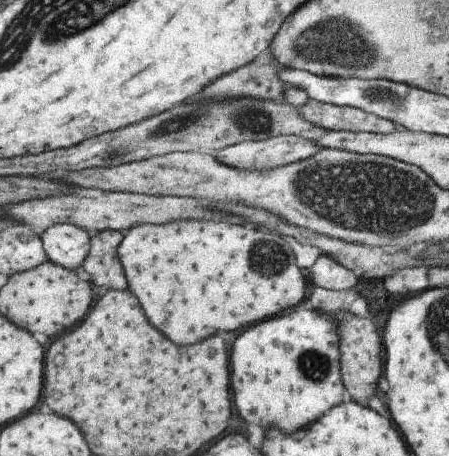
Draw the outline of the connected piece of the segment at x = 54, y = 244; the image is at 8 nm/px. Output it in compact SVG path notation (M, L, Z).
M60 223L46 229L41 237L49 260L68 270L78 270L91 253L92 240L88 233L72 223Z

